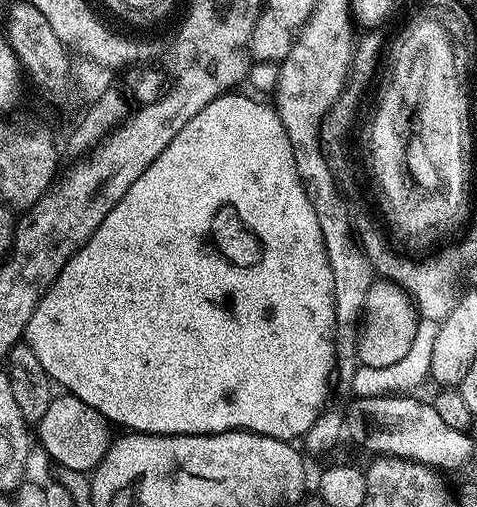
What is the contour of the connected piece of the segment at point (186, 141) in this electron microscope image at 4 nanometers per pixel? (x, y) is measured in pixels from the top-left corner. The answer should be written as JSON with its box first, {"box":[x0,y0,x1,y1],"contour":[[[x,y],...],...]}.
{"box":[27,91,337,442],"contour":[[[241,91],[221,94],[211,103],[207,103],[207,107],[203,107],[203,111],[199,111],[199,115],[195,115],[195,119],[191,119],[191,123],[187,123],[187,127],[183,127],[183,131],[179,131],[179,135],[175,135],[175,139],[165,142],[163,151],[157,153],[155,163],[151,163],[151,167],[147,167],[147,171],[143,171],[143,175],[139,175],[139,179],[135,179],[135,183],[131,183],[127,195],[123,195],[123,199],[119,199],[119,203],[115,203],[115,207],[111,207],[107,219],[103,219],[103,223],[99,223],[99,227],[91,235],[91,239],[87,239],[85,246],[66,263],[63,271],[59,271],[59,275],[53,280],[49,290],[39,299],[37,311],[31,315],[29,320],[27,343],[31,347],[31,351],[35,351],[39,355],[39,363],[43,363],[43,371],[47,371],[54,386],[61,388],[62,385],[65,388],[62,390],[68,396],[83,399],[83,403],[87,403],[87,407],[95,407],[95,411],[103,414],[106,421],[114,426],[122,425],[122,430],[135,433],[232,433],[244,431],[292,442],[294,439],[304,438],[311,423],[315,423],[315,419],[321,414],[322,409],[326,408],[325,396],[329,393],[329,377],[331,381],[335,373],[333,335],[337,327],[335,323],[335,283],[331,279],[331,263],[327,259],[327,247],[323,247],[323,231],[319,228],[315,207],[311,207],[311,199],[307,195],[307,191],[299,179],[299,171],[295,167],[291,139],[287,139],[287,131],[279,119],[276,108],[272,104],[264,105],[263,102],[256,101],[256,99],[261,100],[256,96],[250,96],[244,97]]]}

